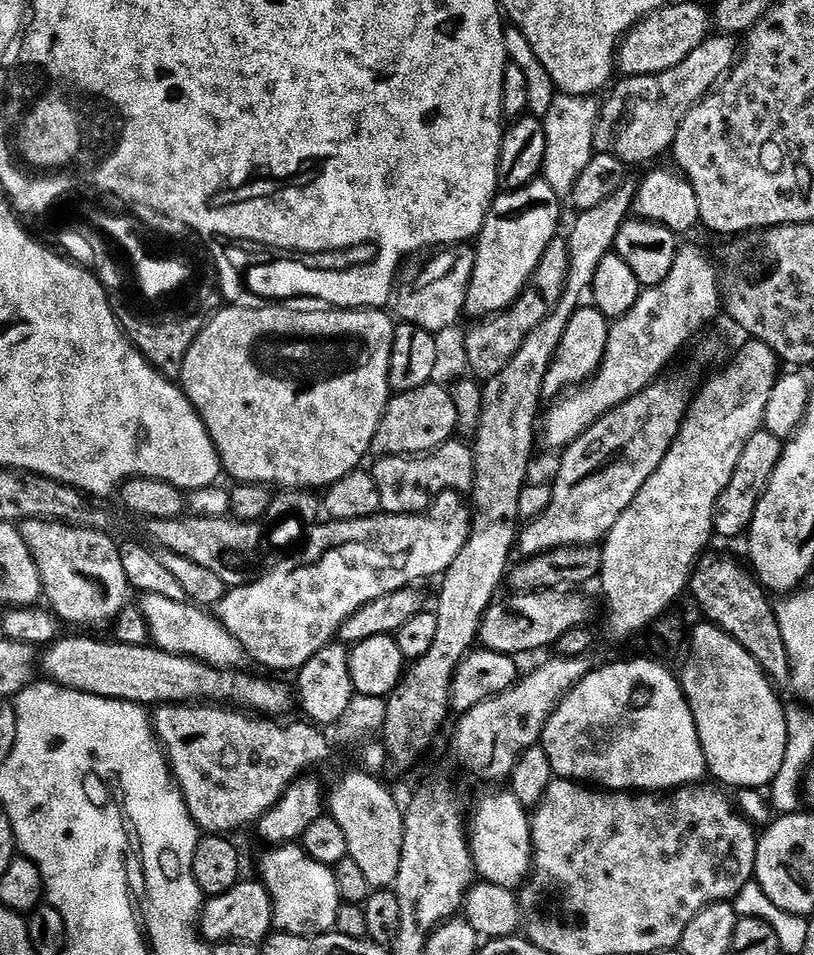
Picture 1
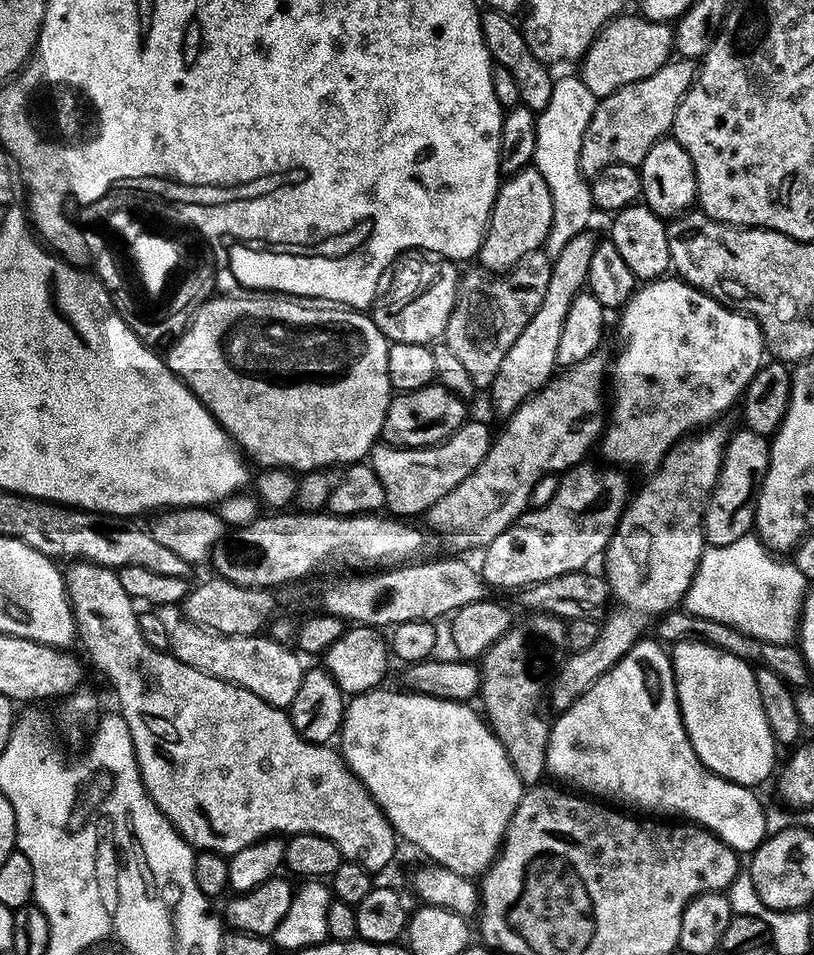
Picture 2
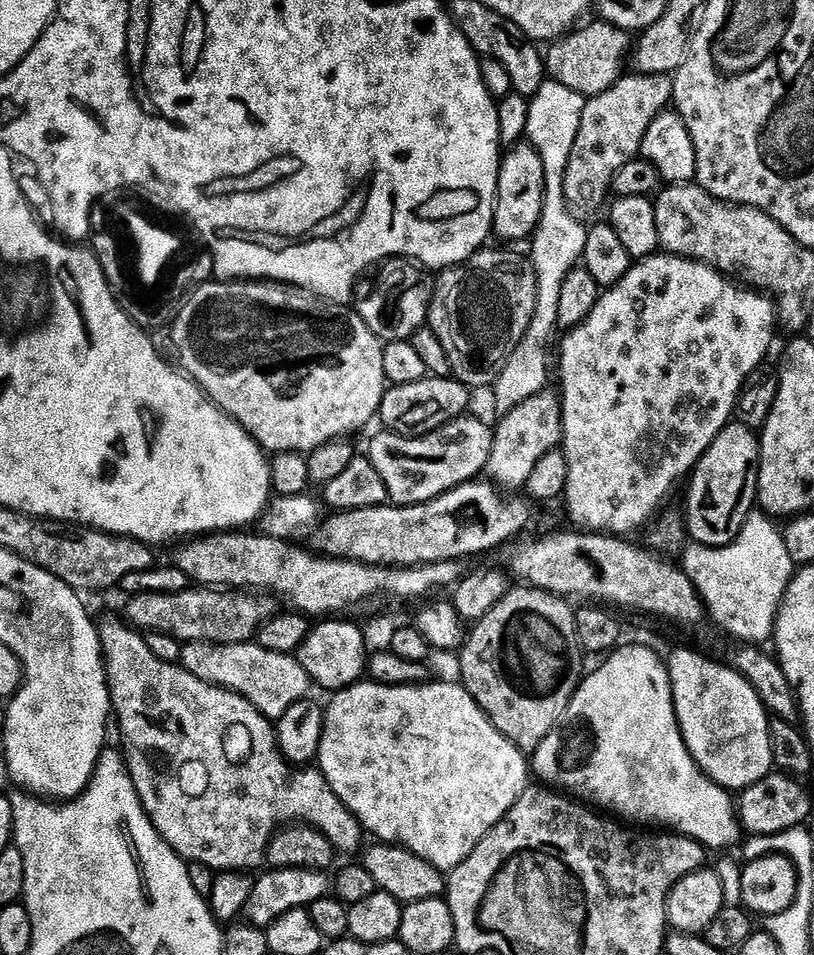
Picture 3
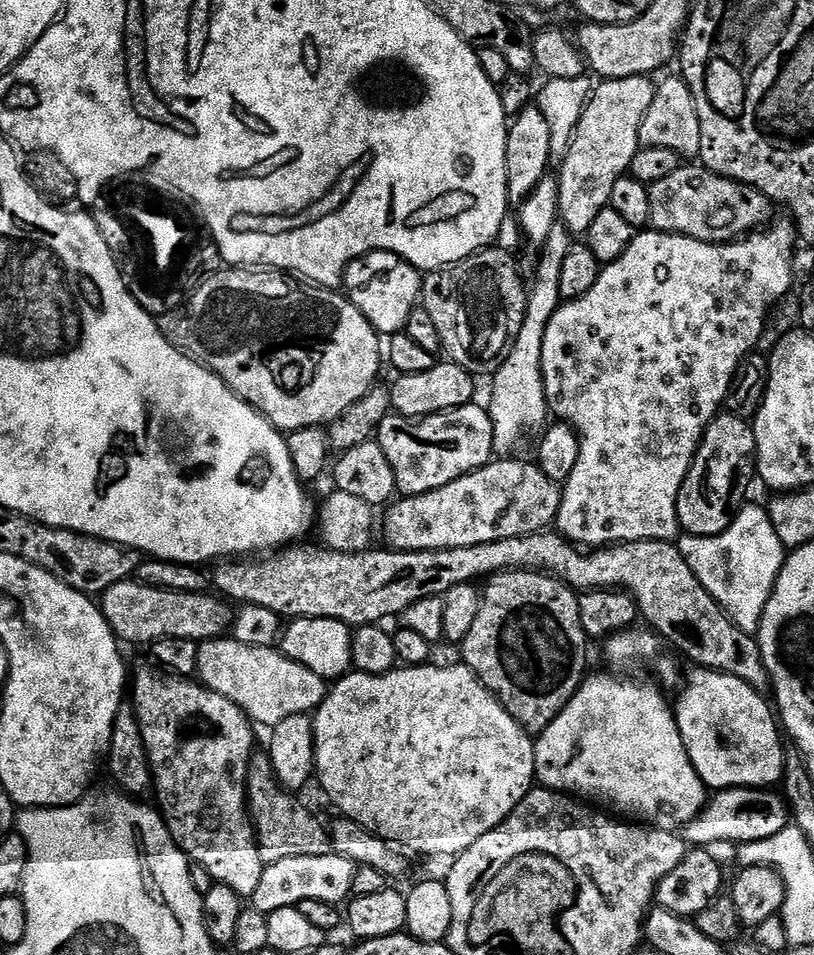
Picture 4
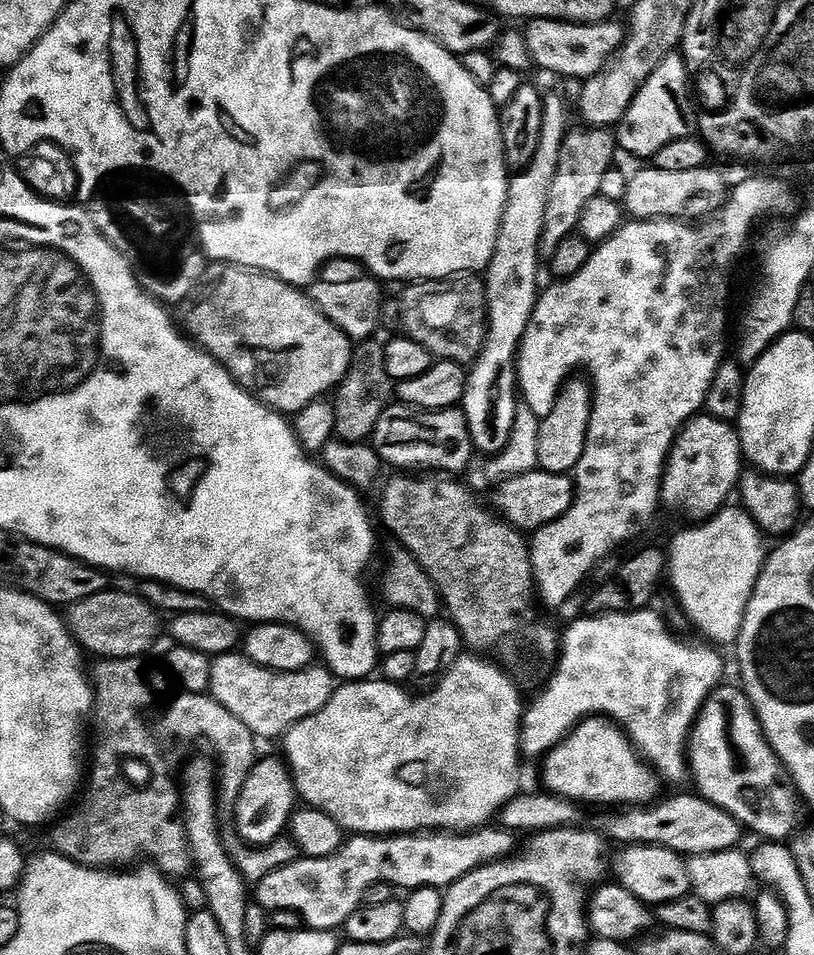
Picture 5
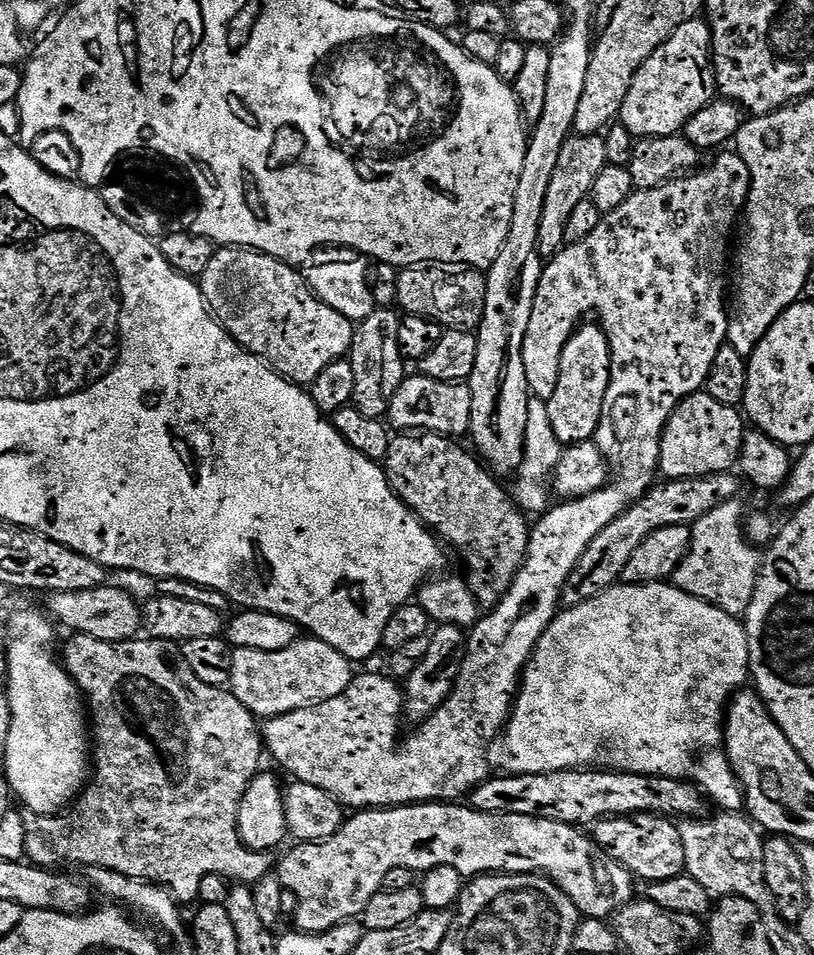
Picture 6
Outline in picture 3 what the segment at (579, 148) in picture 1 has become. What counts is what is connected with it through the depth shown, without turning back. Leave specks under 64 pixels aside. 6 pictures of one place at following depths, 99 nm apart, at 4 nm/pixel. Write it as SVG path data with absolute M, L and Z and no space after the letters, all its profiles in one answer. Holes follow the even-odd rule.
M548 78L545 79L542 90L538 90L538 94L531 97L528 105L526 140L534 146L534 150L538 150L544 171L542 218L530 237L530 259L538 278L538 302L534 318L522 342L516 347L512 357L504 363L504 369L495 382L496 404L501 413L518 407L534 394L549 387L548 347L552 344L552 334L558 330L558 301L562 295L562 286L566 282L566 274L578 267L584 258L589 225L580 224L581 217L569 204L564 179L566 164L570 162L570 150L574 150L574 138L578 138L578 126L582 126L585 103L585 96L578 94L578 90L570 90L570 86L562 86L562 82Z

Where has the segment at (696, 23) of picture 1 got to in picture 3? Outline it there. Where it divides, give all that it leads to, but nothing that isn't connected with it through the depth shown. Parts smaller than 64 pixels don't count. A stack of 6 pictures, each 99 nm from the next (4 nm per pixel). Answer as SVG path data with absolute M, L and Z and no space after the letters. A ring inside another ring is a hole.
M593 19L593 24L585 28L577 27L547 45L544 56L544 67L547 75L553 80L562 82L562 86L570 86L570 90L578 90L585 98L591 98L610 90L614 82L618 82L625 71L624 59L629 59L634 40L629 33L605 20Z

